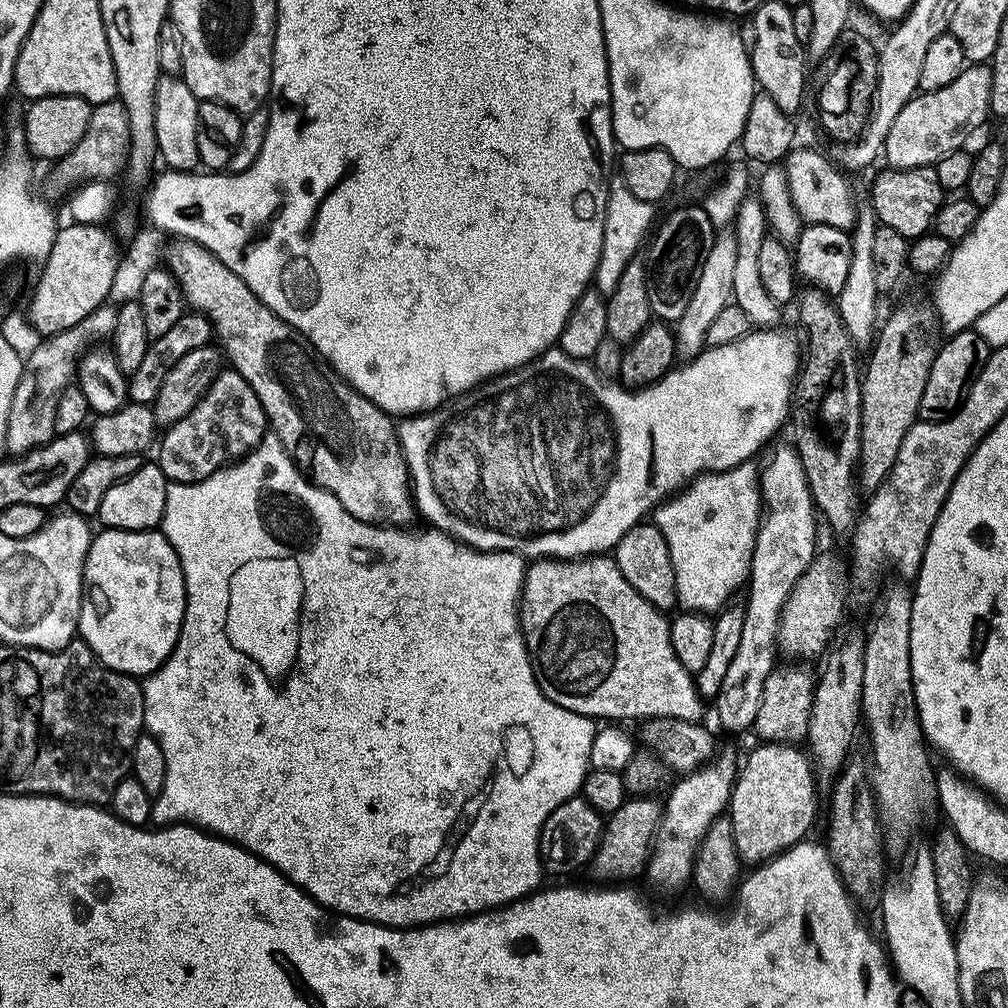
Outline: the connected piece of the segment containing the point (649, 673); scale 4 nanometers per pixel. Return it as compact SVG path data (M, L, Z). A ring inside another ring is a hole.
M601 554L582 560L537 560L527 569L524 577L524 591L520 598L520 626L524 633L524 641L528 643L529 653L538 665L538 679L543 687L546 698L566 710L570 710L579 716L586 716L593 721L601 722L622 722L618 720L685 720L691 724L703 721L705 701L701 699L699 690L696 688L694 676L689 673L682 662L679 661L678 654L675 653L671 642L672 625L669 617L665 613L659 612L626 578L622 578L622 570L615 562L615 559Z

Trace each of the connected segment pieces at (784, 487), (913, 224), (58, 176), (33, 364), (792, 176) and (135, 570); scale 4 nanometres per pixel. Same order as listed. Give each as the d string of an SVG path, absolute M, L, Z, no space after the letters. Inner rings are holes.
M789 446L789 448L780 448L772 456L772 461L769 462L764 468L761 467L761 497L763 503L766 505L766 511L763 513L759 534L756 536L755 553L752 556L752 574L749 577L748 591L750 594L746 598L747 605L747 616L744 624L744 634L742 634L742 642L740 648L738 649L738 654L736 654L734 661L724 679L724 684L719 692L719 696L714 701L714 707L716 707L716 712L721 724L730 732L744 732L747 730L751 731L758 718L758 712L760 712L760 704L763 696L763 688L766 684L767 678L770 676L772 671L778 666L778 641L780 639L780 619L784 613L784 607L788 604L788 599L790 598L794 589L798 586L798 582L806 574L806 570L810 570L810 566L818 558L818 552L816 552L816 520L818 524L818 513L816 511L816 504L812 501L812 487L808 484L808 476L804 473L804 464L800 460L800 453L795 447Z
M935 167L915 168L912 171L893 168L886 170L875 180L870 199L879 223L898 231L909 240L922 238L931 231L941 206L946 202L946 194Z
M119 99L111 100L110 102L106 102L105 104L98 104L93 107L92 110L92 117L90 118L90 126L89 130L86 131L85 137L82 138L79 146L77 146L76 149L67 157L65 157L63 160L59 161L55 165L56 173L52 176L52 184L56 188L72 188L75 189L77 186L83 186L86 184L91 184L93 182L112 182L112 179L115 178L116 175L119 174L120 171L125 171L126 165L129 163L130 157L132 154L132 135L130 134L130 118L126 114L126 106L122 103L120 103Z
M112 306L99 308L77 328L41 339L41 344L29 356L27 354L24 373L14 393L13 406L10 409L9 429L6 430L7 451L13 457L23 458L56 439L54 417L58 414L58 398L62 398L62 394L73 383L78 372L78 361L89 347L87 344L95 336L112 337L116 329L116 313L117 309Z
M795 149L784 163L788 189L794 206L805 225L830 225L851 233L857 222L858 208L845 178L818 152Z
M163 531L101 532L93 539L84 567L84 605L78 636L108 668L133 678L147 678L170 659L182 634L188 605L182 562Z

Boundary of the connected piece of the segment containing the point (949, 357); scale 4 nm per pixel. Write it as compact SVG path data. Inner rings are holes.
M974 330L959 332L956 336L945 339L945 341L945 344L939 345L936 357L933 360L933 368L930 370L929 381L926 384L925 394L922 397L919 419L929 424L937 424L939 420L947 420L963 406L974 382L978 382L986 362L992 357L994 351L986 342L986 338L982 338Z

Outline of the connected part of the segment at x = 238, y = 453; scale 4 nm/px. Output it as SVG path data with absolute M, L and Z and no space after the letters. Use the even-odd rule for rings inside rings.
M224 370L212 381L210 390L194 410L163 433L164 441L162 436L158 444L158 465L172 484L201 484L233 462L255 452L269 432L268 415L250 382L235 370Z

